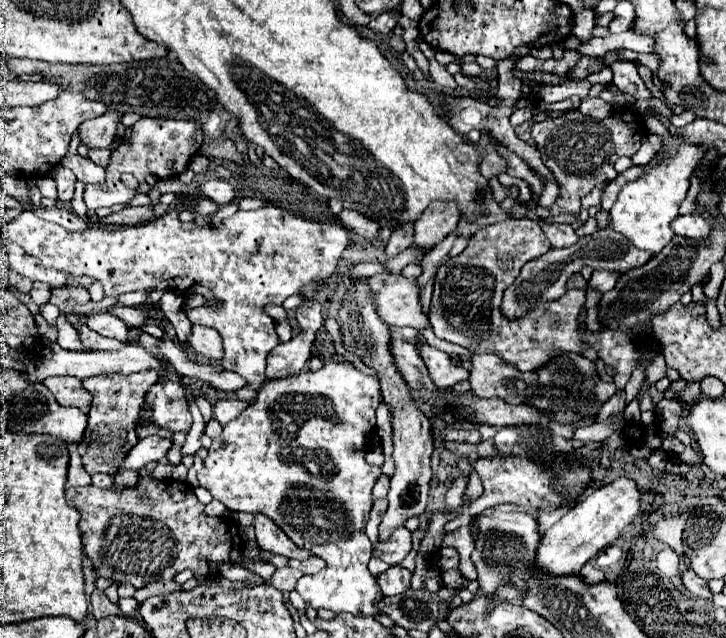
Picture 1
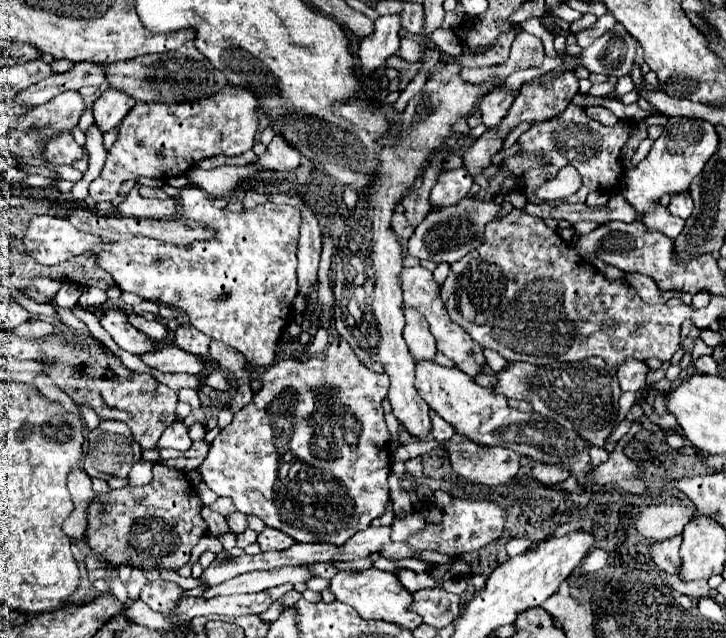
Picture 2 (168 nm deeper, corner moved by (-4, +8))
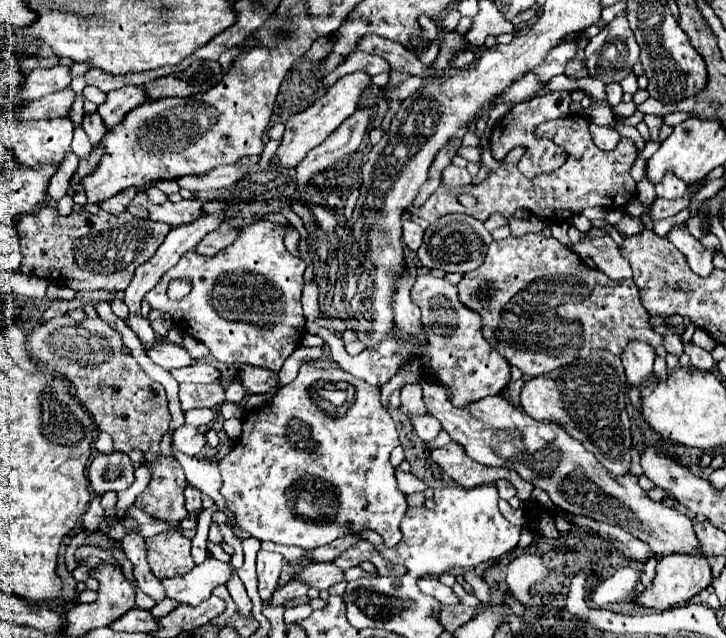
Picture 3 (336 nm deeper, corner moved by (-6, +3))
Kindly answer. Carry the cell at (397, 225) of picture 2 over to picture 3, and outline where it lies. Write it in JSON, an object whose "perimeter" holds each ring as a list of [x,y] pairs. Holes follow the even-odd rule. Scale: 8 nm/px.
{"perimeter":[[[405,221],[403,223],[403,243],[407,245],[407,249],[417,251],[423,243],[423,229],[413,221]]]}

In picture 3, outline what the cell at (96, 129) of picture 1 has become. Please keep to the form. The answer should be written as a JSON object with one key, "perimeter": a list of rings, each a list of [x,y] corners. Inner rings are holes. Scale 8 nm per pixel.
{"perimeter":[[[127,85],[127,87],[123,87],[123,89],[109,91],[109,93],[107,93],[107,101],[97,107],[97,113],[103,117],[103,121],[105,121],[107,127],[113,127],[113,125],[117,125],[133,107],[141,105],[145,99],[147,99],[145,87]]]}

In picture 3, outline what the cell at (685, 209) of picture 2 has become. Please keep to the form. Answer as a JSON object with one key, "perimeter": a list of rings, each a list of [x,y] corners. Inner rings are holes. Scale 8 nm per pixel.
{"perimeter":[[[665,173],[665,177],[655,185],[657,197],[665,197],[665,199],[677,199],[683,197],[687,191],[687,183],[681,181],[679,177],[675,177],[673,173]]]}

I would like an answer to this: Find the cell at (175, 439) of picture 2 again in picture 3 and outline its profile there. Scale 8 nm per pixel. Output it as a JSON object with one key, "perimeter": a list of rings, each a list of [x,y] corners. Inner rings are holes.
{"perimeter":[[[183,425],[181,429],[177,429],[175,433],[173,433],[173,445],[179,449],[179,451],[183,451],[183,453],[187,453],[187,455],[191,455],[191,457],[195,457],[195,455],[199,455],[199,451],[205,447],[205,435],[203,433],[199,433],[195,427],[191,427],[191,425]]]}

